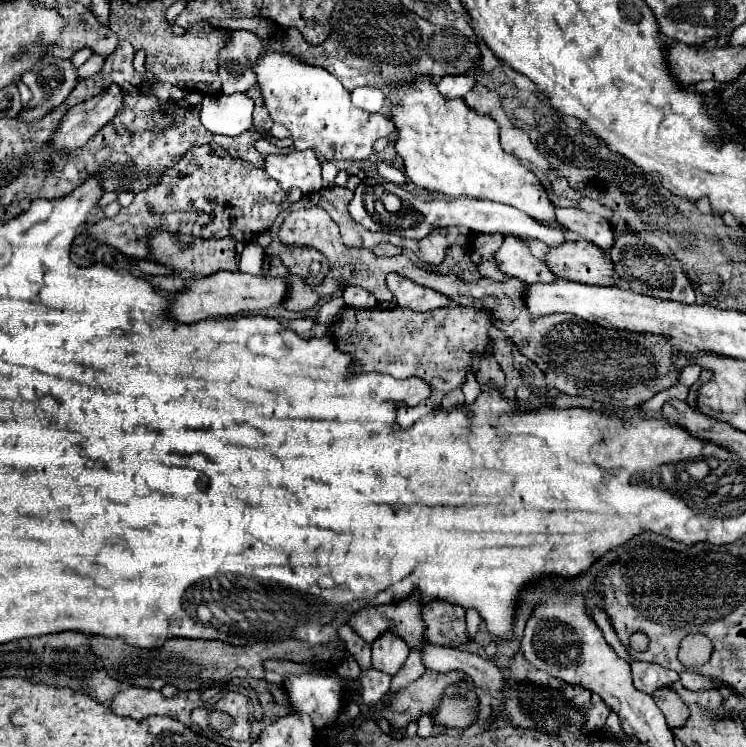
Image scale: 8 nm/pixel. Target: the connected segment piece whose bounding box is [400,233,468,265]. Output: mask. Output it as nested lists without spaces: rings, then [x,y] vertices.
[[[430,233],[428,237],[414,241],[414,239],[402,239],[404,247],[412,249],[420,261],[430,263],[430,265],[440,265],[444,261],[444,251],[448,245],[468,245],[468,237],[464,235],[440,235],[440,233]]]

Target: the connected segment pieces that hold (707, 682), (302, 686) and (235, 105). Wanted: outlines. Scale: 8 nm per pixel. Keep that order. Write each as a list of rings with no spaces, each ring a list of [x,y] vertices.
[[[684,671],[680,675],[680,683],[690,689],[690,691],[706,691],[706,689],[718,689],[720,683],[706,677],[706,675],[700,675],[700,673],[694,673],[694,671]]]
[[[290,675],[284,687],[294,709],[312,717],[314,729],[324,729],[336,723],[342,709],[338,675]]]
[[[206,95],[202,101],[202,125],[214,135],[236,137],[252,127],[254,101],[248,95]]]

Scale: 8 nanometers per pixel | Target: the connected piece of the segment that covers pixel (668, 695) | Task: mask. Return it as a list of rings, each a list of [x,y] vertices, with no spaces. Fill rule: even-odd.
[[[664,687],[652,693],[652,699],[656,701],[656,705],[662,709],[666,723],[670,729],[674,727],[682,727],[688,719],[688,707],[682,701],[682,697],[672,689],[672,687]]]

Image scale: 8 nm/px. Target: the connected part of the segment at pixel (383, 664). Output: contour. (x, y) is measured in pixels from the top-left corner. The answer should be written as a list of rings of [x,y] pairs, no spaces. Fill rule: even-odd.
[[[384,633],[378,641],[372,643],[372,667],[382,673],[396,675],[396,671],[408,659],[408,653],[410,647],[400,637]]]

